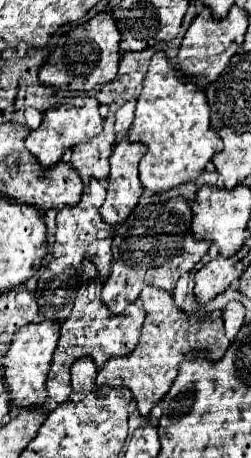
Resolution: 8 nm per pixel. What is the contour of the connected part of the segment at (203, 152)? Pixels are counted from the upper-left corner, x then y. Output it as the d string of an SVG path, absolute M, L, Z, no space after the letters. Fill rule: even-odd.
M163 51L155 53L151 59L127 139L131 143L147 145L147 153L139 163L139 177L143 189L149 193L165 193L197 179L211 157L223 149L221 137L213 133L209 123L205 93L199 91L197 85L177 75Z

